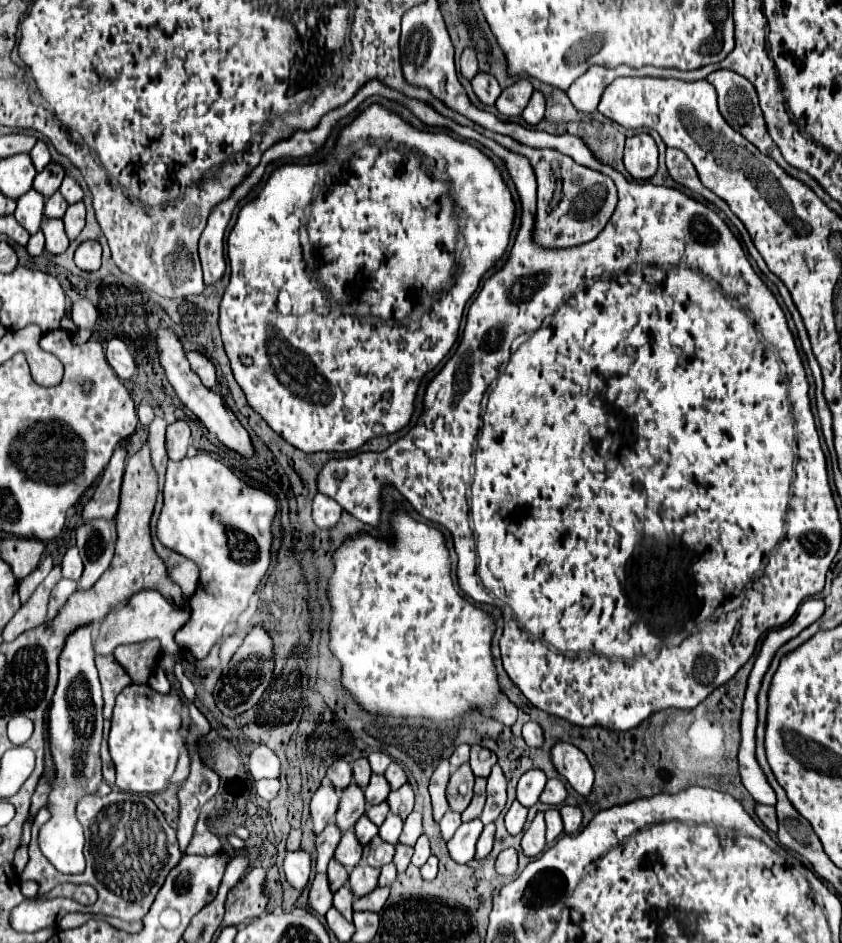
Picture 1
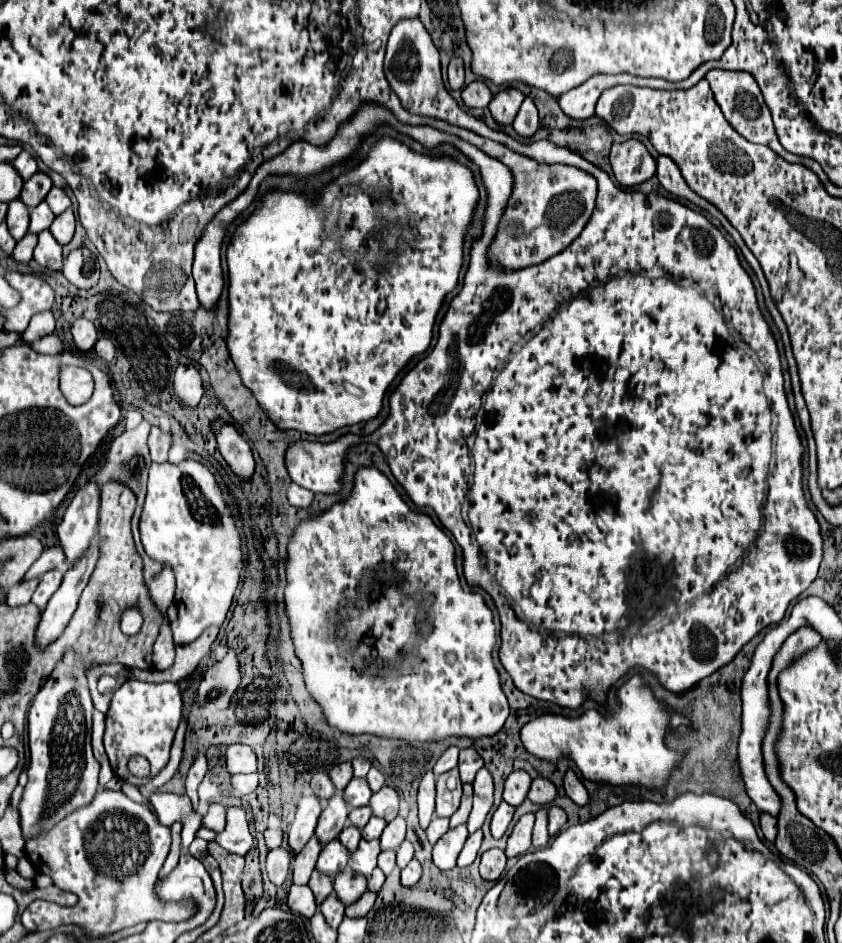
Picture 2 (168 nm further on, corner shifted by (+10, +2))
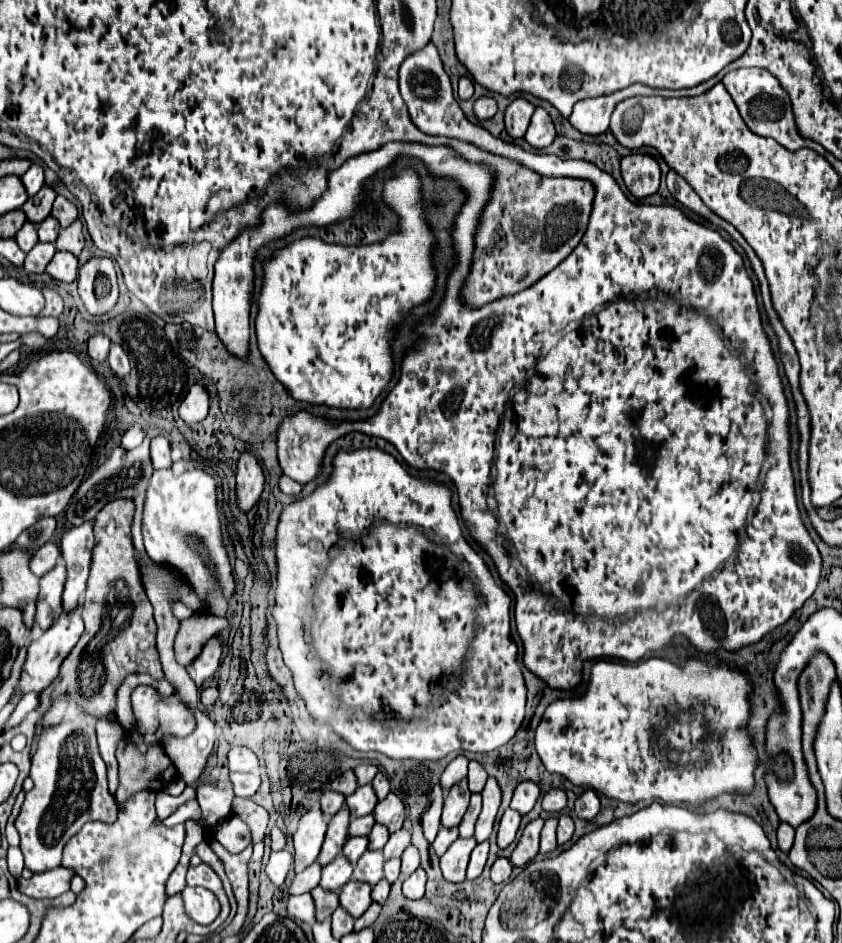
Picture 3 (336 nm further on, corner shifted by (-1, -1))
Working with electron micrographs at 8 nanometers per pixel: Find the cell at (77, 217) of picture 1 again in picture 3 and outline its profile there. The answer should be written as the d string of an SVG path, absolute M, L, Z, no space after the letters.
M75 220L71 226L63 228L59 232L57 242L55 242L57 250L67 250L67 252L71 252L75 256L81 252L83 244L85 244L85 238L83 238L83 232L81 232L81 220Z

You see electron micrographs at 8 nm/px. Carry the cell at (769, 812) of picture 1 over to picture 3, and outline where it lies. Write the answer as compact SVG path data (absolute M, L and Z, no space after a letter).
M781 822L779 828L777 828L777 840L779 840L779 848L781 848L781 852L789 852L789 848L791 848L791 844L793 844L793 838L795 838L795 830L793 830L793 826Z

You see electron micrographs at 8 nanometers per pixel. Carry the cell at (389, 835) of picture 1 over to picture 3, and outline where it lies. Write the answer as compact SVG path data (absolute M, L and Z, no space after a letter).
M375 824L371 834L369 834L369 850L379 850L387 844L389 840L389 830L383 828L383 824Z

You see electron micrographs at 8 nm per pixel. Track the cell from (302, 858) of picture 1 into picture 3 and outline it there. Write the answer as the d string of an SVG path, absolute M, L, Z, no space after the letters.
M281 850L281 852L273 852L271 854L265 872L267 872L267 876L271 878L273 884L283 886L285 884L285 878L287 878L287 872L291 870L291 866L293 866L291 852L289 850Z

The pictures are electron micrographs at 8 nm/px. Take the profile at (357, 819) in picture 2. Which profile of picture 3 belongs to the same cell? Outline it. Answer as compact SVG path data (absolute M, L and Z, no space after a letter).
M367 814L367 816L361 816L361 818L355 818L355 820L351 822L351 826L349 826L349 834L351 834L351 836L367 836L367 834L371 832L373 824L375 824L373 814Z

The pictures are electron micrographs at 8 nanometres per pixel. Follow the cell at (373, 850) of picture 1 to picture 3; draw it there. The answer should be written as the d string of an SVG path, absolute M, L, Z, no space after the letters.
M367 850L363 854L363 858L359 858L359 862L355 864L353 878L375 886L383 878L383 862L385 862L383 860L383 850L375 850L375 852Z

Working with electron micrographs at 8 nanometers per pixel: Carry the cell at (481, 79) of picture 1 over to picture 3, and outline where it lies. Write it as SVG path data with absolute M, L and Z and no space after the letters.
M483 96L483 98L475 100L475 116L477 116L479 120L491 118L491 116L495 116L495 112L497 112L497 102L495 102L493 98Z

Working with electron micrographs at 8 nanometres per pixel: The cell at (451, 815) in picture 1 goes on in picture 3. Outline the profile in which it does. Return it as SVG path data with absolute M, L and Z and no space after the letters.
M441 828L435 842L433 842L433 848L435 848L435 854L437 856L443 856L447 852L447 848L451 846L451 842L455 842L459 838L457 834L457 828Z

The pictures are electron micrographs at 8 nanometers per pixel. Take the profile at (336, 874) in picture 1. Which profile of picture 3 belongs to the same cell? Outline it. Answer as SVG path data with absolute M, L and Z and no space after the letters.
M317 886L311 890L311 896L313 896L315 906L317 906L317 920L319 922L329 920L331 914L335 912L335 908L339 906L339 894L331 892L331 890L323 890L321 886Z

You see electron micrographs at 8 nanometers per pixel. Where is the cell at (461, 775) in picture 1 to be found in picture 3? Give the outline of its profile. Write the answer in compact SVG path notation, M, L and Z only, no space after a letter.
M461 780L459 784L455 784L453 788L447 790L447 794L445 794L445 806L443 806L443 816L441 816L441 824L445 828L459 826L463 814L467 812L469 796L471 796L471 792L467 788L467 780Z

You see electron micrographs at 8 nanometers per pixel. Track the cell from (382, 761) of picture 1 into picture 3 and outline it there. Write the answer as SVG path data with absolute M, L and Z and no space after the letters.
M361 764L361 766L357 766L357 768L355 768L355 776L357 776L359 786L371 784L373 778L375 778L375 774L377 774L377 770L379 770L379 768L377 768L375 764Z

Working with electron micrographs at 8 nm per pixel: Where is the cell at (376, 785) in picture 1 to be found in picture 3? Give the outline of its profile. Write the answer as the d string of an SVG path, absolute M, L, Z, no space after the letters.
M367 784L367 786L359 786L351 796L345 798L345 804L349 806L353 818L371 814L373 808L375 808L375 804L377 804L377 796L375 796L373 786L371 786L371 784Z

